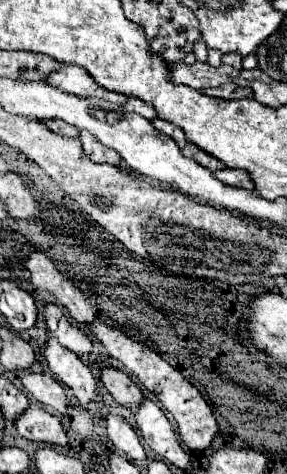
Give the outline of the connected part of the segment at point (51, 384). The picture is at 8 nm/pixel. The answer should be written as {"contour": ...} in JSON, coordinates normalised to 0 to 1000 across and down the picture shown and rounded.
{"contour":[[[143,785],[143,789],[87,789],[73,797],[73,814],[87,819],[87,827],[122,840],[136,852],[150,852],[157,861],[178,861],[199,873],[220,873],[233,865],[233,835],[220,814],[171,789]]]}

